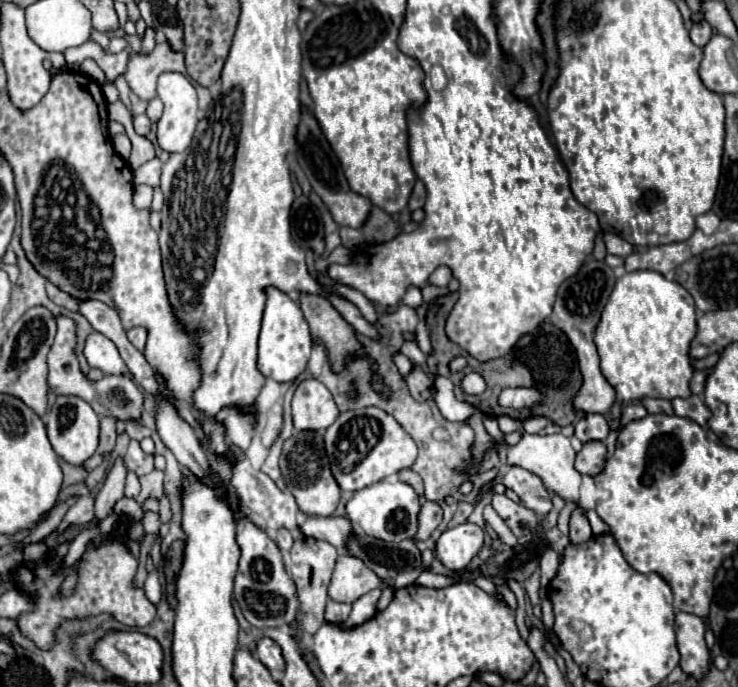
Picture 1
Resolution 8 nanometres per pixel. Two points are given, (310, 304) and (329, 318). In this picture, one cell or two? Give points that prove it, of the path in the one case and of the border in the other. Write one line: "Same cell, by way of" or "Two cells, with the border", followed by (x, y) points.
Same cell, by way of (320, 309)

